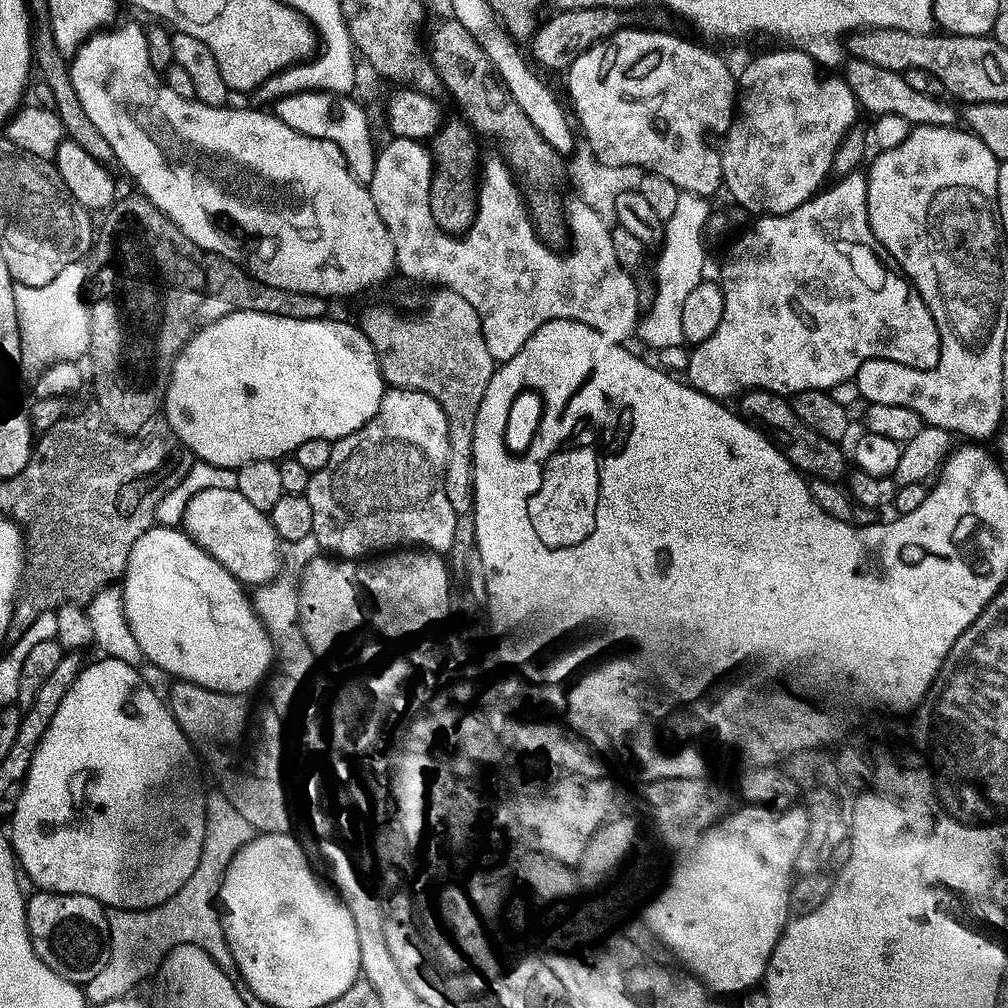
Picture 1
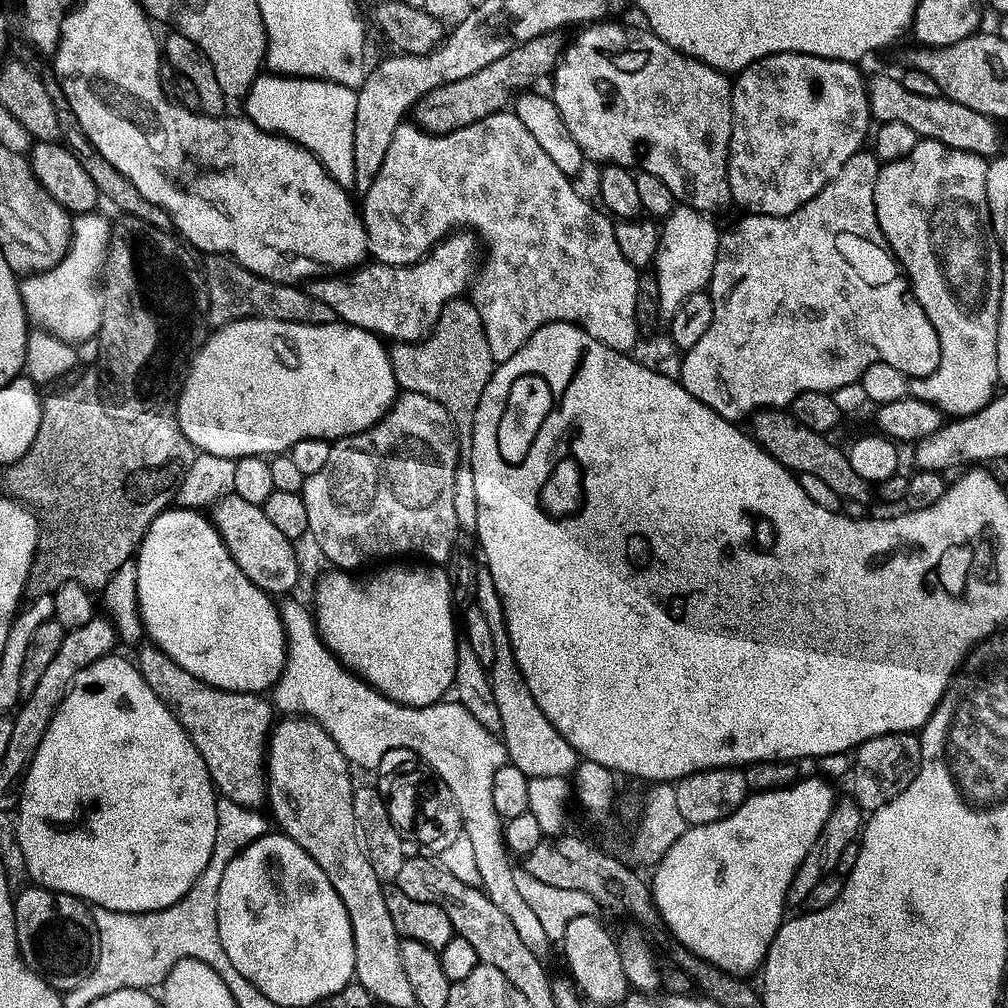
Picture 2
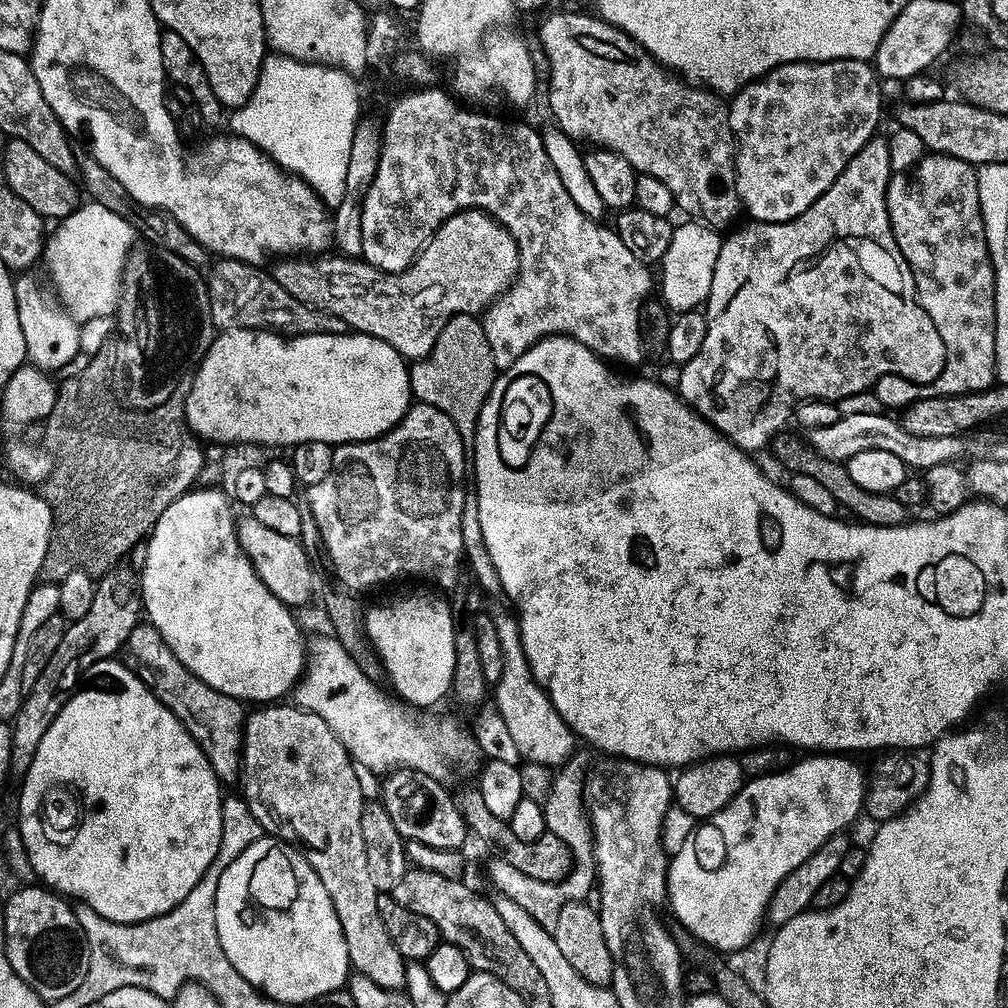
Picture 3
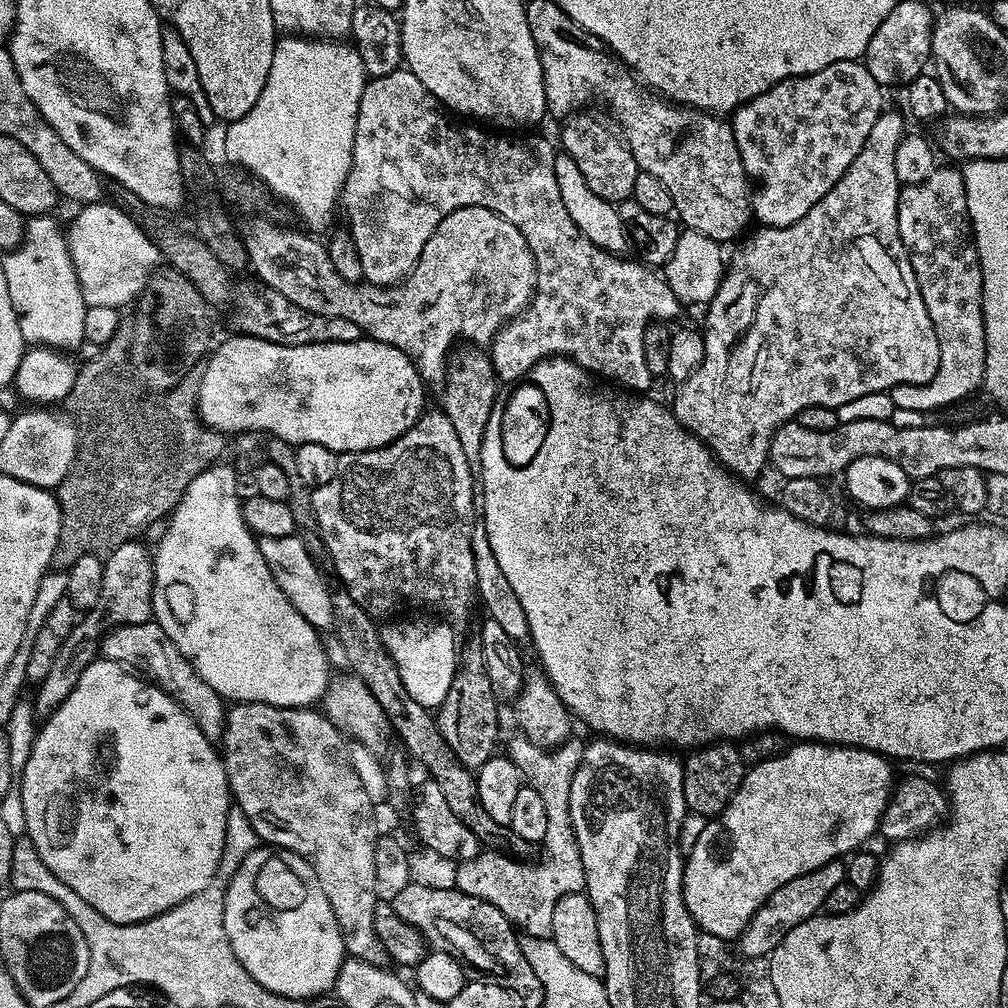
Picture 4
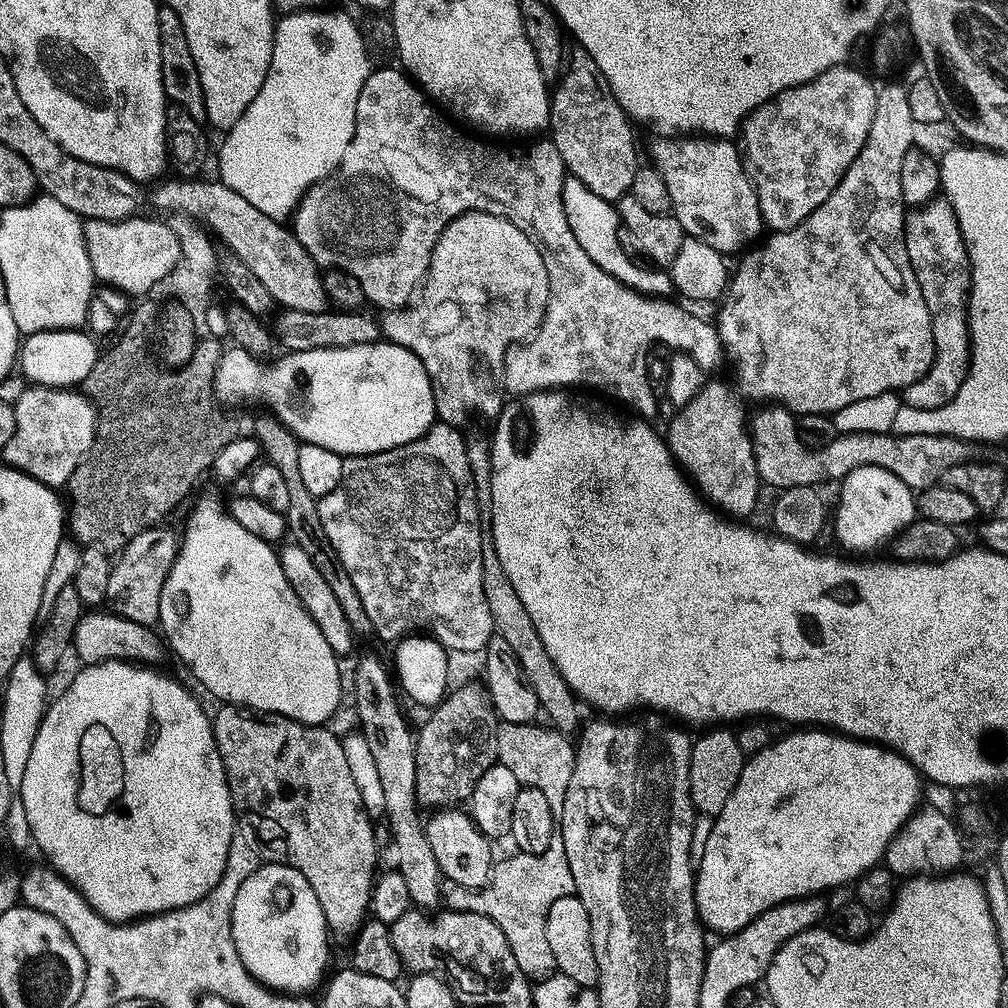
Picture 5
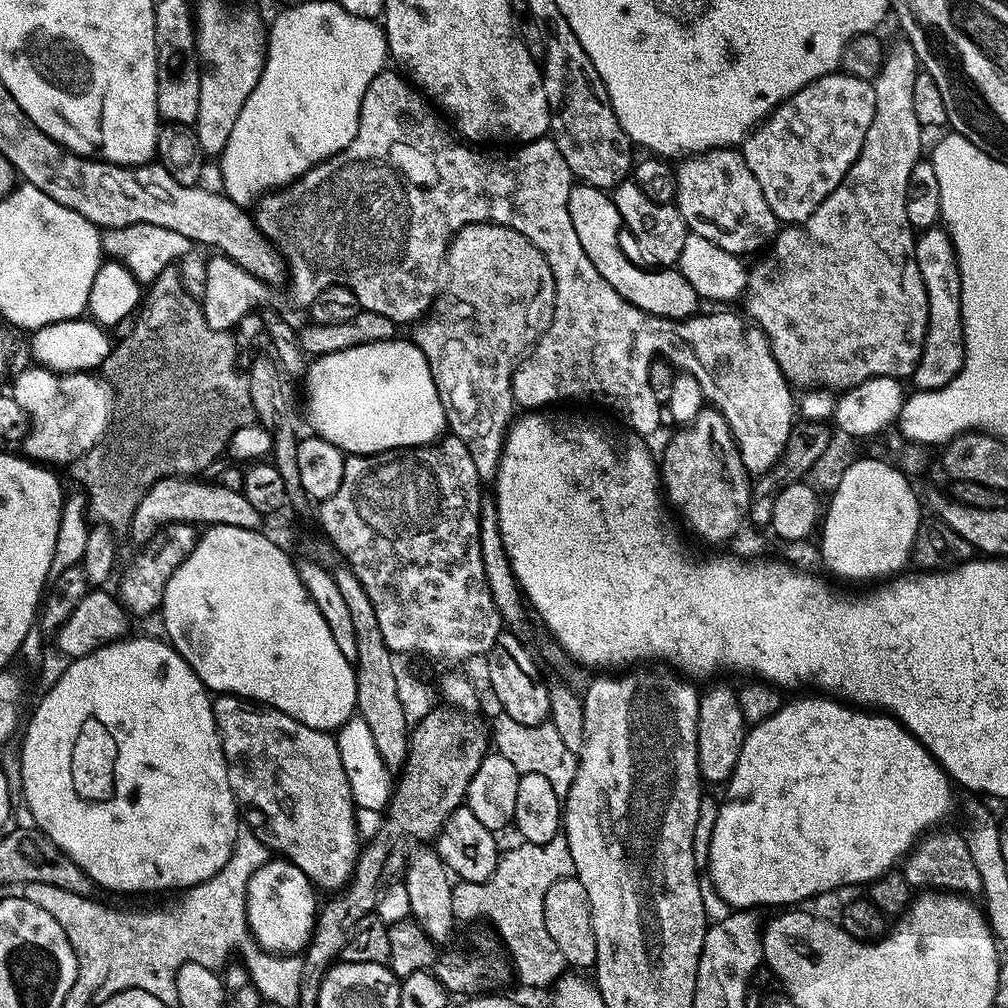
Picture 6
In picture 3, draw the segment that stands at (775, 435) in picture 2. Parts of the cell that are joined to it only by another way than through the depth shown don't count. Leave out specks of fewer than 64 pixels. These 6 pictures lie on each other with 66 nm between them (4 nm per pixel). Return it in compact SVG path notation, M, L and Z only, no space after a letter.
M784 439L773 440L770 448L771 451L776 451L777 458L789 468L789 473L797 476L809 476L816 479L822 486L826 486L826 490L830 490L830 494L834 494L837 505L843 511L845 508L846 511L853 512L856 515L853 517L857 521L872 524L876 528L898 528L909 523L910 510L906 506L902 506L902 502L898 502L895 495L883 496L862 490L862 486L858 486L858 482L854 482L854 478L850 478L848 469L843 463L828 461L805 443L803 439L802 441Z

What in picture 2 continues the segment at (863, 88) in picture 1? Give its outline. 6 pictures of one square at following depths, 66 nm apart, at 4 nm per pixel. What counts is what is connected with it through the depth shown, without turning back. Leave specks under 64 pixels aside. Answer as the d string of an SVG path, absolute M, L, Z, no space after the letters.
M876 76L868 80L868 97L872 119L877 125L902 123L910 126L920 140L942 142L954 150L969 152L975 156L996 158L1001 155L1000 128L997 121L978 114L978 110L969 110L967 106L958 106L958 102L946 100L943 96L923 97L906 90L902 79L892 76Z

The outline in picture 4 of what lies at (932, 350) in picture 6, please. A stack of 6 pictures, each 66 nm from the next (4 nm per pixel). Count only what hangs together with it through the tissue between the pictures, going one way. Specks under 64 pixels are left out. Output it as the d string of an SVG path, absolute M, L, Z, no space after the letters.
M941 167L919 187L905 187L898 206L898 230L911 253L926 310L930 310L930 318L936 323L942 366L934 382L894 388L890 395L896 408L931 414L979 393L986 374L984 279L968 219L963 171Z

